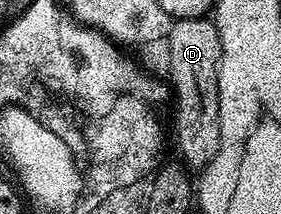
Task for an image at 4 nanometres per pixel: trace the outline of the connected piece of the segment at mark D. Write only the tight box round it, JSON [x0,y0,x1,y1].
[166,16,220,171]

